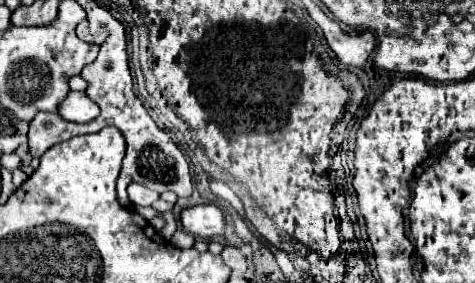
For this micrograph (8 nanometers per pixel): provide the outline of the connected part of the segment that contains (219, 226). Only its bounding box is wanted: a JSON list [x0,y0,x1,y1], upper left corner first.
[181,204,225,240]

